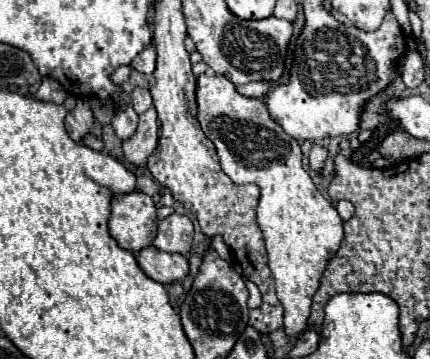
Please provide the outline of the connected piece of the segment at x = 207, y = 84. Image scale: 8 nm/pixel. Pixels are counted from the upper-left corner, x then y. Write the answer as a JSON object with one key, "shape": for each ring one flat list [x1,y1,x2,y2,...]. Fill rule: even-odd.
{"shape":[[211,73,197,77,195,97,199,125,213,141,221,169,237,185,255,183,261,187,257,223,265,237,277,297,285,309,283,329,287,337,297,339,307,329,311,297,319,289,323,271,343,239,343,221,303,169,299,143,269,117,263,101,239,95,227,77]]}

